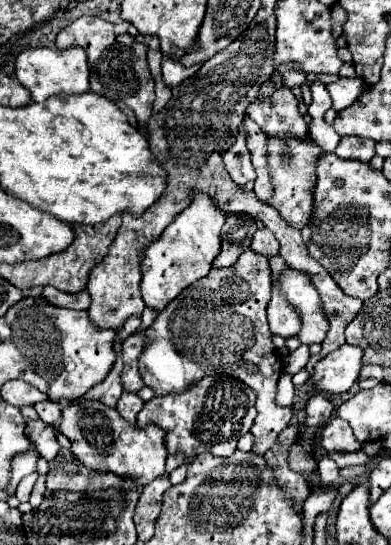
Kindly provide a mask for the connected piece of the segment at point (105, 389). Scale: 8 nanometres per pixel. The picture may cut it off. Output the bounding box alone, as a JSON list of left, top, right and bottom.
[86,336,124,406]

